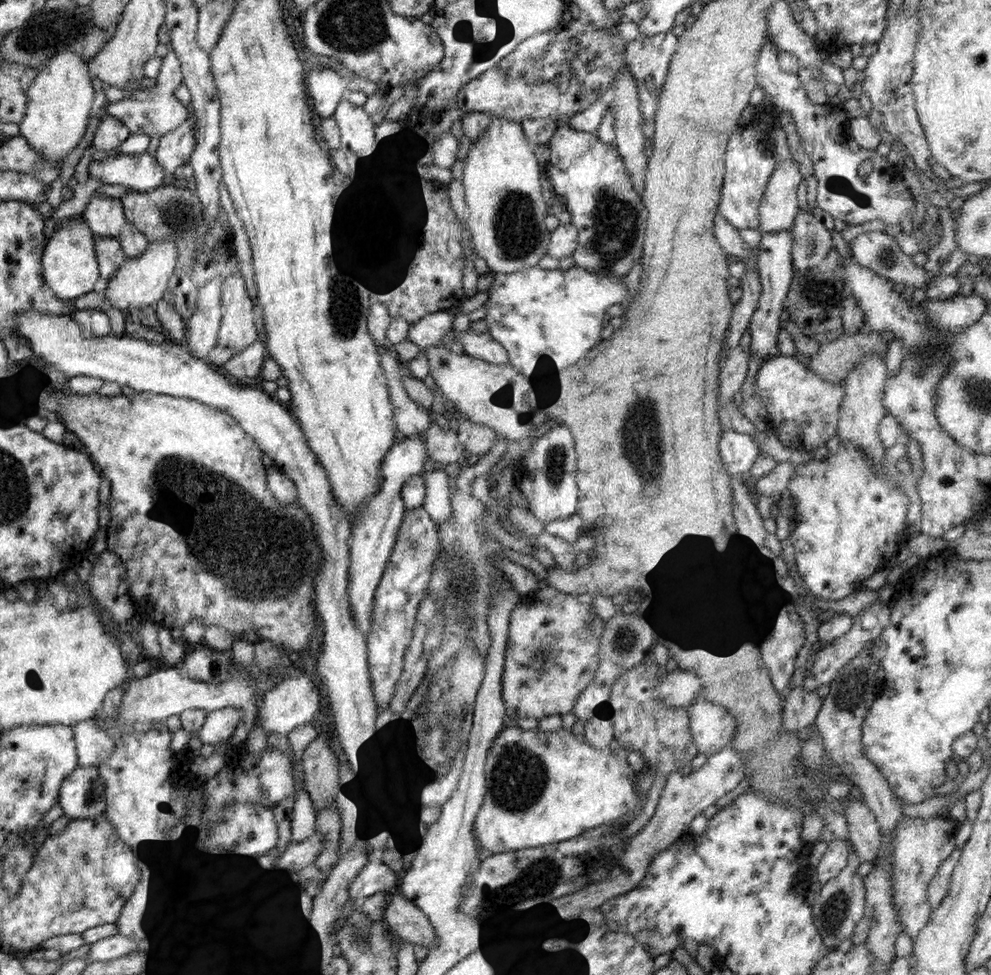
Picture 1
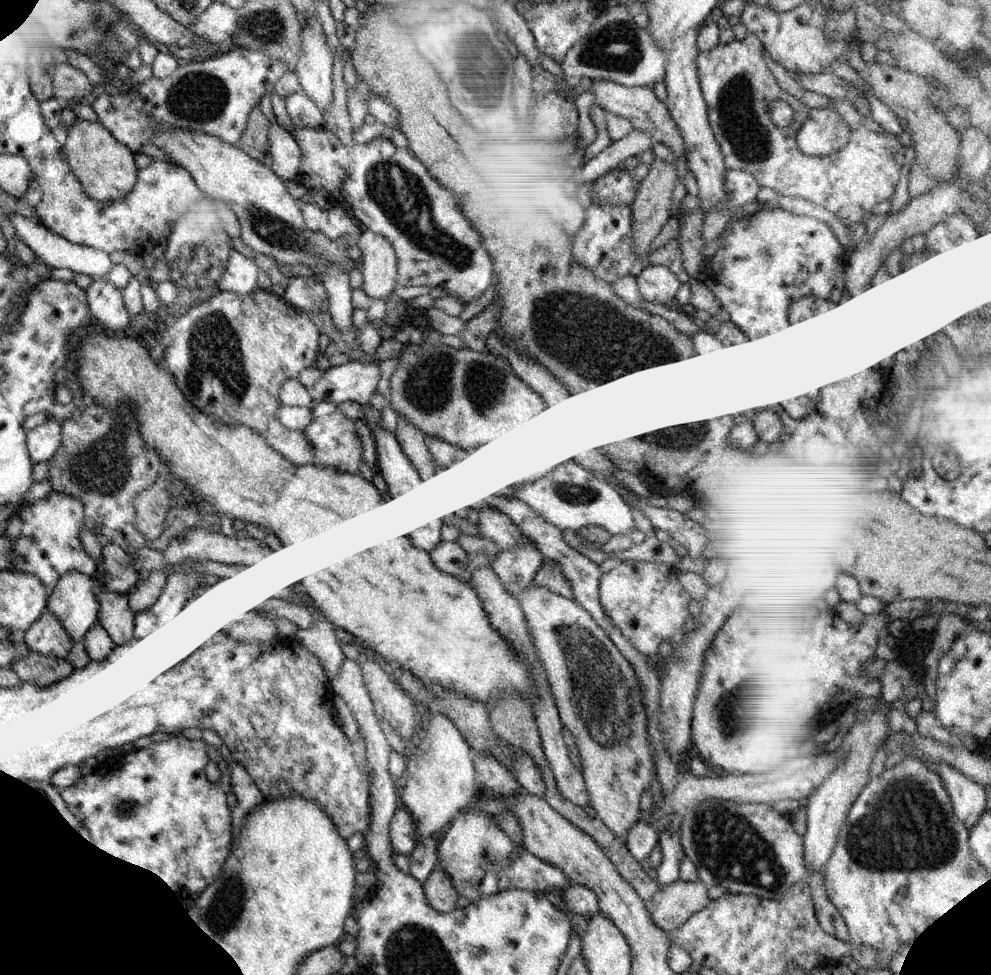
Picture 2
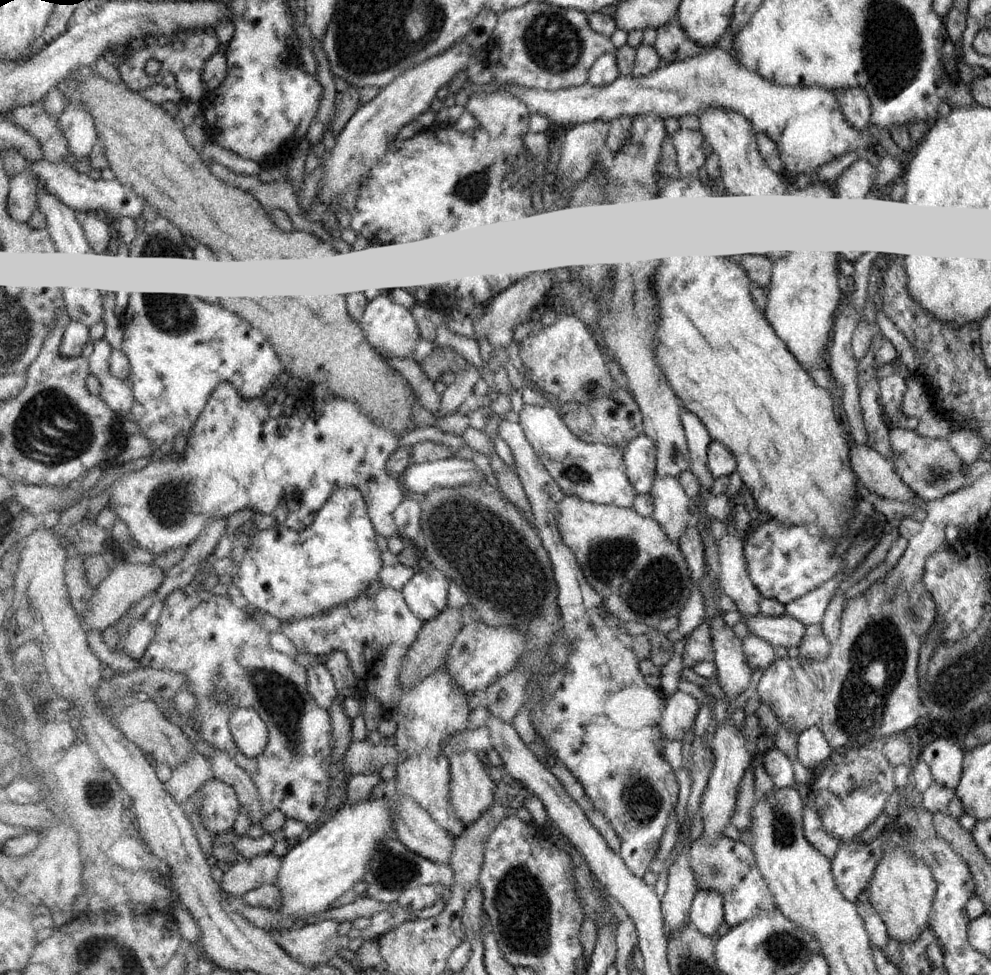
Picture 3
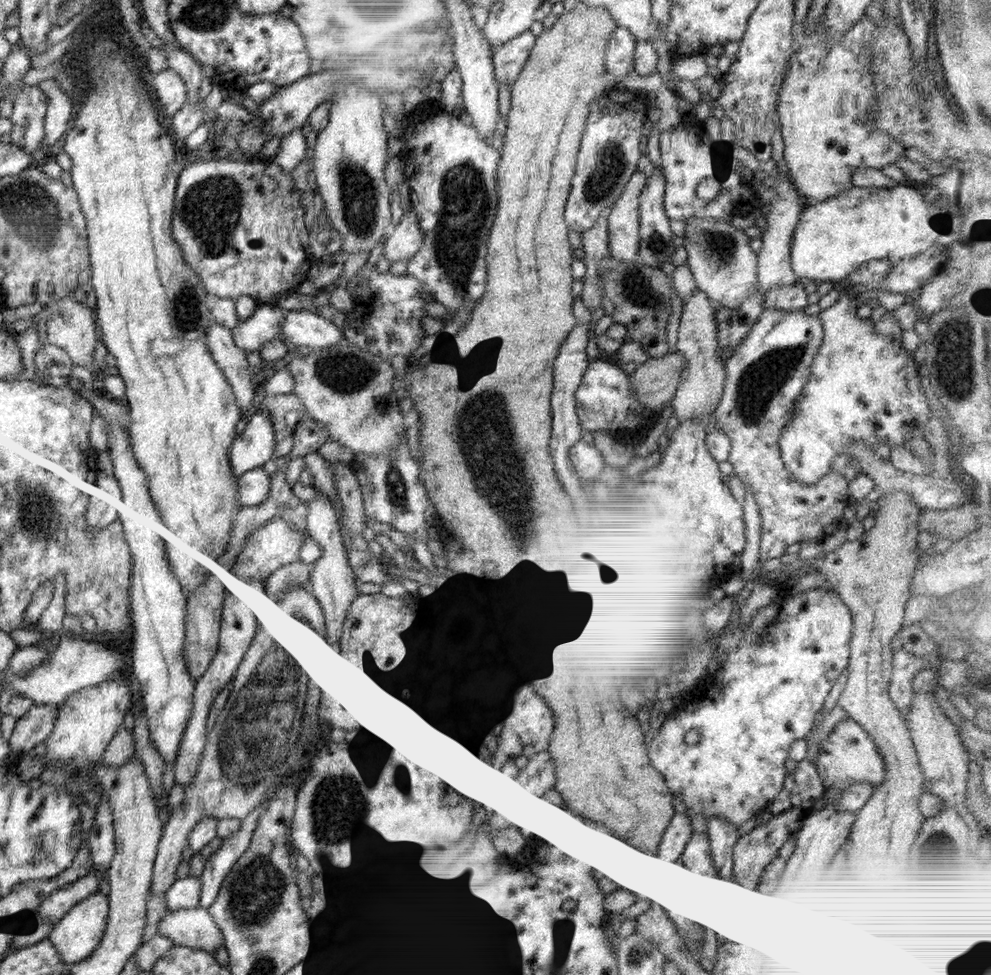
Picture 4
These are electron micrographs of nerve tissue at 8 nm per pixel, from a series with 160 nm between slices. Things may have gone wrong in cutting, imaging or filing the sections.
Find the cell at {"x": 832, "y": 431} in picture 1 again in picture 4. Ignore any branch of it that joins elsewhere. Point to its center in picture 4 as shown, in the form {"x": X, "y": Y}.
{"x": 605, "y": 402}

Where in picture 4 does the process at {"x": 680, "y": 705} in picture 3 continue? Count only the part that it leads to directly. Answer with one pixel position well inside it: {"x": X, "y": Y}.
{"x": 408, "y": 238}

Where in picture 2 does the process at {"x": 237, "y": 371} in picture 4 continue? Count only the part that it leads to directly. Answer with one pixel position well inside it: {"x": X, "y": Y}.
{"x": 296, "y": 445}

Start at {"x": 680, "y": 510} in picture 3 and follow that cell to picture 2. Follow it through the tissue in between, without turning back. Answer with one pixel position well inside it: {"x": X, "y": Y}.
{"x": 497, "y": 526}

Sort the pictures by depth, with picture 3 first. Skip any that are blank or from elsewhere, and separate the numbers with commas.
3, 2, 4, 1

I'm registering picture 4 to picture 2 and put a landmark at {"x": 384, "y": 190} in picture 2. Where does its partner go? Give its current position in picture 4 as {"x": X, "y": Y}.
{"x": 454, "y": 190}

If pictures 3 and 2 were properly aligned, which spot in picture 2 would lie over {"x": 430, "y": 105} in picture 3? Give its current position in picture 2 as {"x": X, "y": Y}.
{"x": 829, "y": 755}

